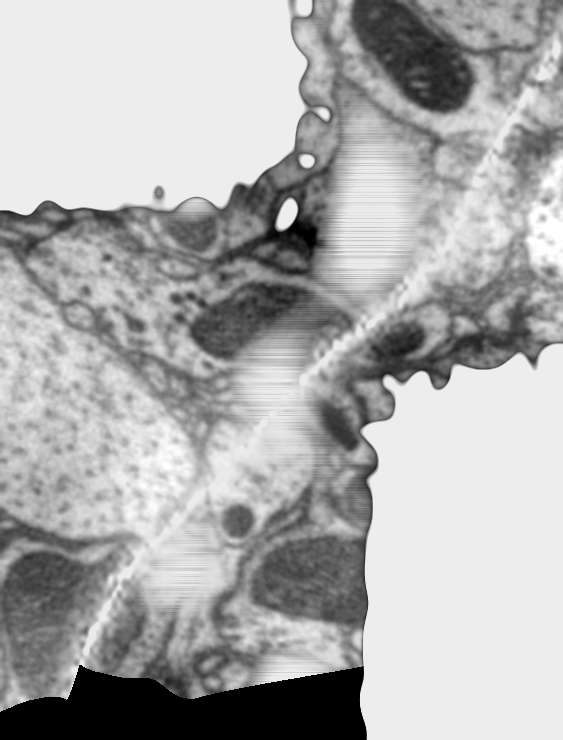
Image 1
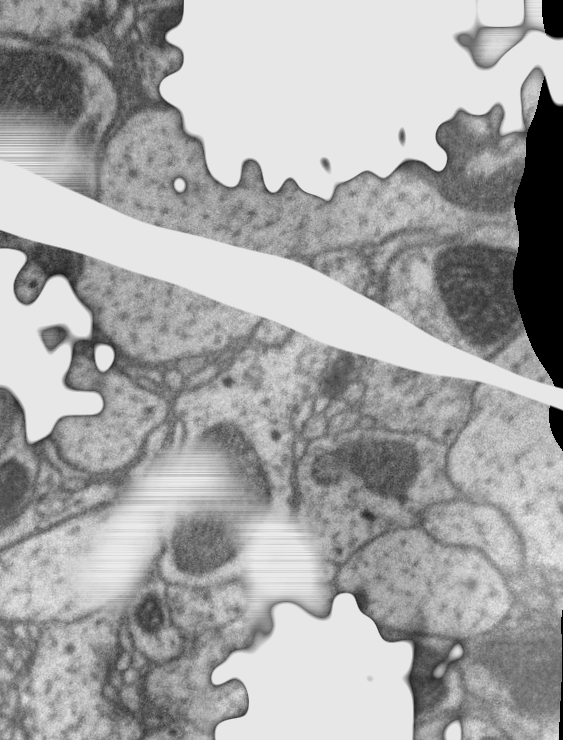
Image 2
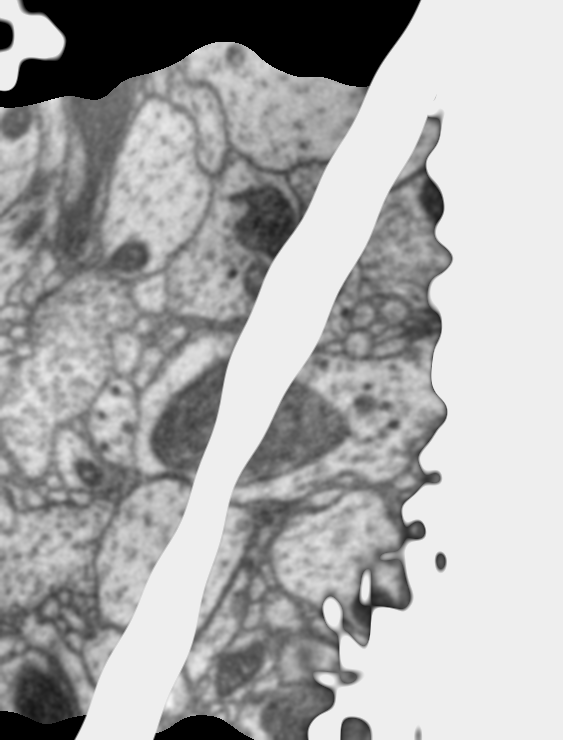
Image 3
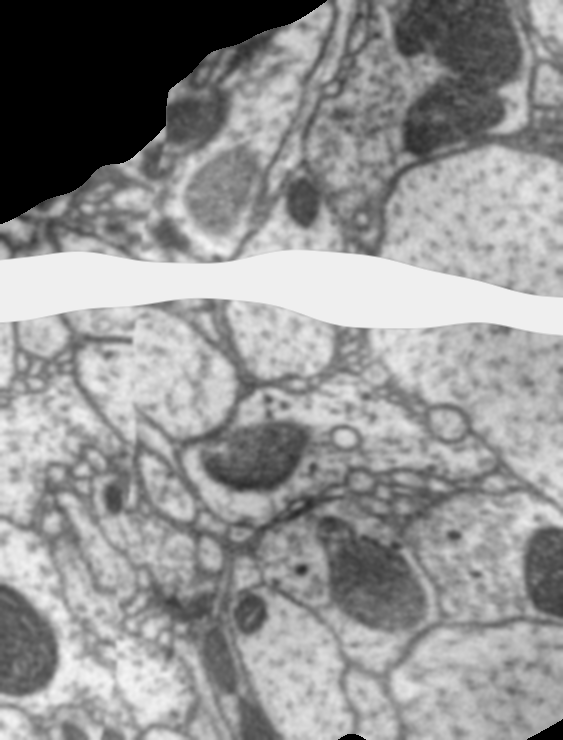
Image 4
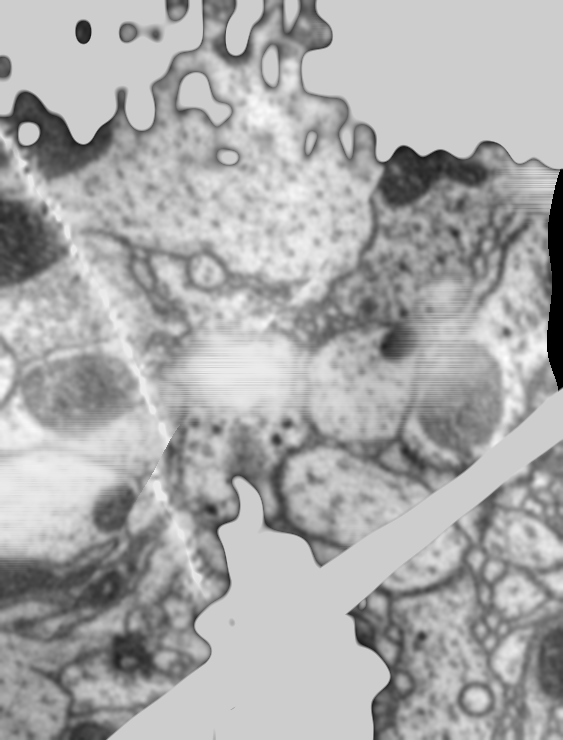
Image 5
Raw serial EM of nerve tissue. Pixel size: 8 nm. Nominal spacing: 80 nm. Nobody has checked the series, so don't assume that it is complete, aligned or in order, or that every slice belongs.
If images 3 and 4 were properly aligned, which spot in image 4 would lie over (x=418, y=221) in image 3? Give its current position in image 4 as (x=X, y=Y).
(x=513, y=585)

